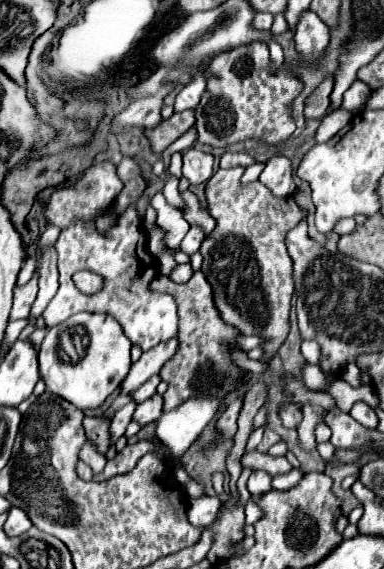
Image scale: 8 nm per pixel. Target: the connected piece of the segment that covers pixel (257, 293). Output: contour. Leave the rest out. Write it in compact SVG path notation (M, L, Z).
M243 168L217 170L205 186L207 210L209 210L209 216L215 218L217 226L213 228L209 236L205 236L201 244L201 250L199 250L203 254L201 272L213 286L217 310L221 312L221 316L225 316L225 322L239 328L243 336L257 334L257 336L271 338L271 344L265 344L265 352L269 356L275 356L275 352L279 350L279 346L283 344L289 332L289 308L291 308L291 296L295 290L293 260L287 252L285 236L291 228L299 224L299 220L305 218L305 210L301 210L291 196L277 198L259 182L253 182L247 188L241 186L239 184L241 174L243 174Z

